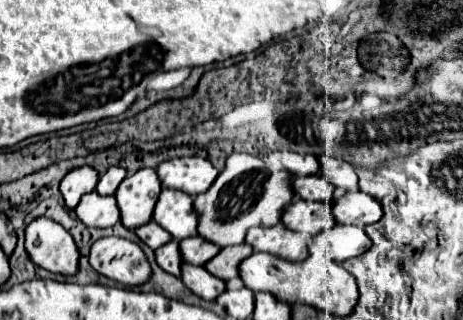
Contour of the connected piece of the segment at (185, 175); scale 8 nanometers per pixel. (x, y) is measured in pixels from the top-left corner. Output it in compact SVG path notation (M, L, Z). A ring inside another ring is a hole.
M181 157L163 161L157 167L157 175L163 187L179 189L195 197L199 193L205 193L213 185L219 171L211 165L211 161L203 157Z

